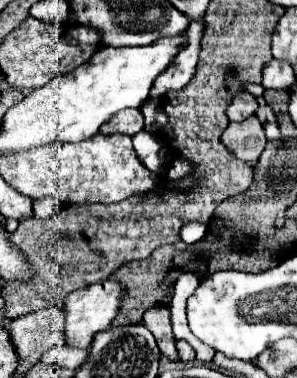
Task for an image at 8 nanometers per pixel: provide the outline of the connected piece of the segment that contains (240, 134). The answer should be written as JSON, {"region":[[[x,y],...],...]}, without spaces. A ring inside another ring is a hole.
{"region":[[[252,115],[246,121],[230,123],[222,133],[222,143],[232,149],[238,159],[254,165],[266,147],[266,137],[258,117]]]}

